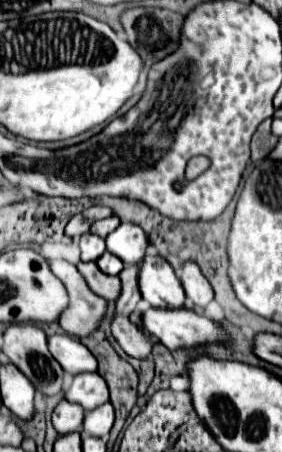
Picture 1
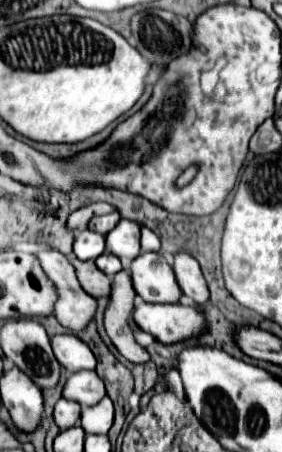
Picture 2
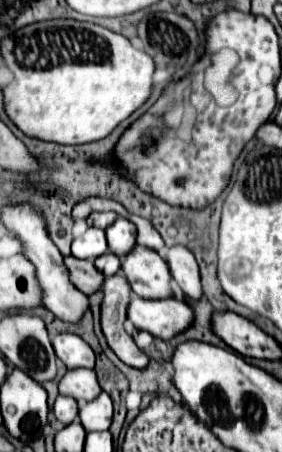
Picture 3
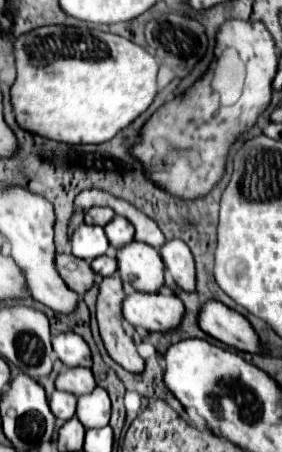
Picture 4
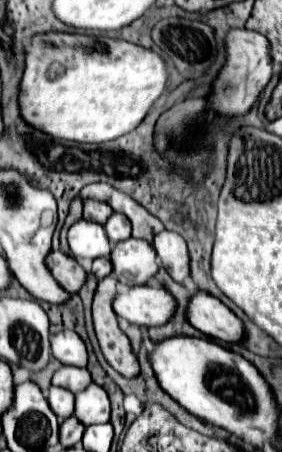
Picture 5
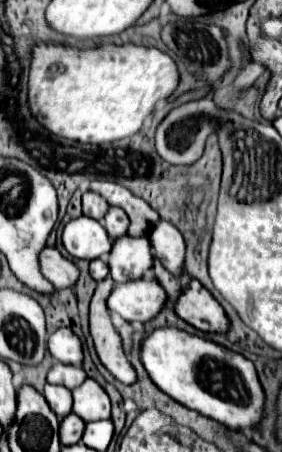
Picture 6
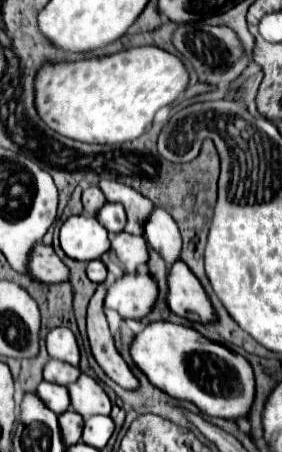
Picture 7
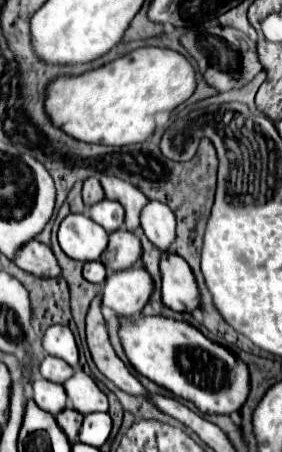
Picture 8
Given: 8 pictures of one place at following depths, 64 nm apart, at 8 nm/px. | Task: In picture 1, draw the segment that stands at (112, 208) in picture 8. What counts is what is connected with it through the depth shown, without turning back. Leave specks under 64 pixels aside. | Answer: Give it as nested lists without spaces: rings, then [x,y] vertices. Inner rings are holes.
[[[122,222],[106,238],[106,250],[118,256],[124,262],[124,266],[134,266],[136,260],[140,260],[140,256],[144,256],[148,250],[144,236],[146,234],[138,224]]]

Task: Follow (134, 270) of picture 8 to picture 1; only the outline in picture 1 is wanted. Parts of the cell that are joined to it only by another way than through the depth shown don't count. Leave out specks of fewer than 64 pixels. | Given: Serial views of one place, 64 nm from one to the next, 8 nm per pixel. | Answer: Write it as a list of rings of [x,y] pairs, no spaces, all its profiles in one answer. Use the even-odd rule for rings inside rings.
[[[148,308],[142,312],[142,328],[166,348],[190,348],[214,340],[226,340],[220,326],[188,308]]]

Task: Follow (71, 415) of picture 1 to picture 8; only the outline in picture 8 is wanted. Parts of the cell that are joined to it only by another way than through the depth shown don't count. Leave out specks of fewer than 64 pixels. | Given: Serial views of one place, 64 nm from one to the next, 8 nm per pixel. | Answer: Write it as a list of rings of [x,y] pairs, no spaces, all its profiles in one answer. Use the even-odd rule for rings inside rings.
[[[36,378],[32,382],[32,398],[42,410],[50,414],[58,414],[60,410],[66,408],[66,402],[68,402],[62,384],[54,384],[44,378]]]

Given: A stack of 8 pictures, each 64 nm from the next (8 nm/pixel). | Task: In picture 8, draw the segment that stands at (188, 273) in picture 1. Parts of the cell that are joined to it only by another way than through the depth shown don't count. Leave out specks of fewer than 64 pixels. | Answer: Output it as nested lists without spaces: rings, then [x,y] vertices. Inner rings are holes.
[[[150,200],[140,212],[140,226],[156,248],[160,248],[162,252],[172,248],[176,238],[176,216],[166,204]]]

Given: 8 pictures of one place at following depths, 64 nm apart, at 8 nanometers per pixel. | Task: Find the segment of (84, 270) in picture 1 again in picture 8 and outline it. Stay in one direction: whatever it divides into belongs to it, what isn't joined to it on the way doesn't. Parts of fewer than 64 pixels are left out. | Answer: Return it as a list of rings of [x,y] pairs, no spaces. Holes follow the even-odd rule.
[[[30,240],[16,250],[14,264],[22,270],[28,270],[38,276],[58,276],[60,266],[48,246],[38,240]]]

